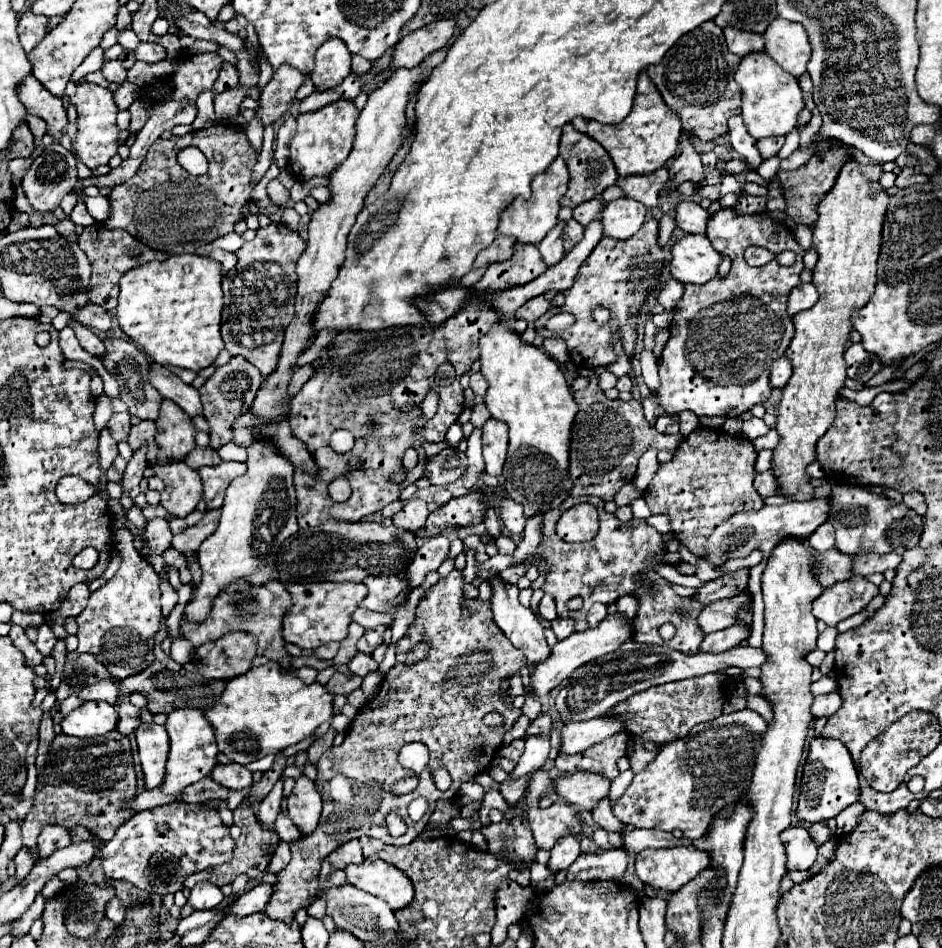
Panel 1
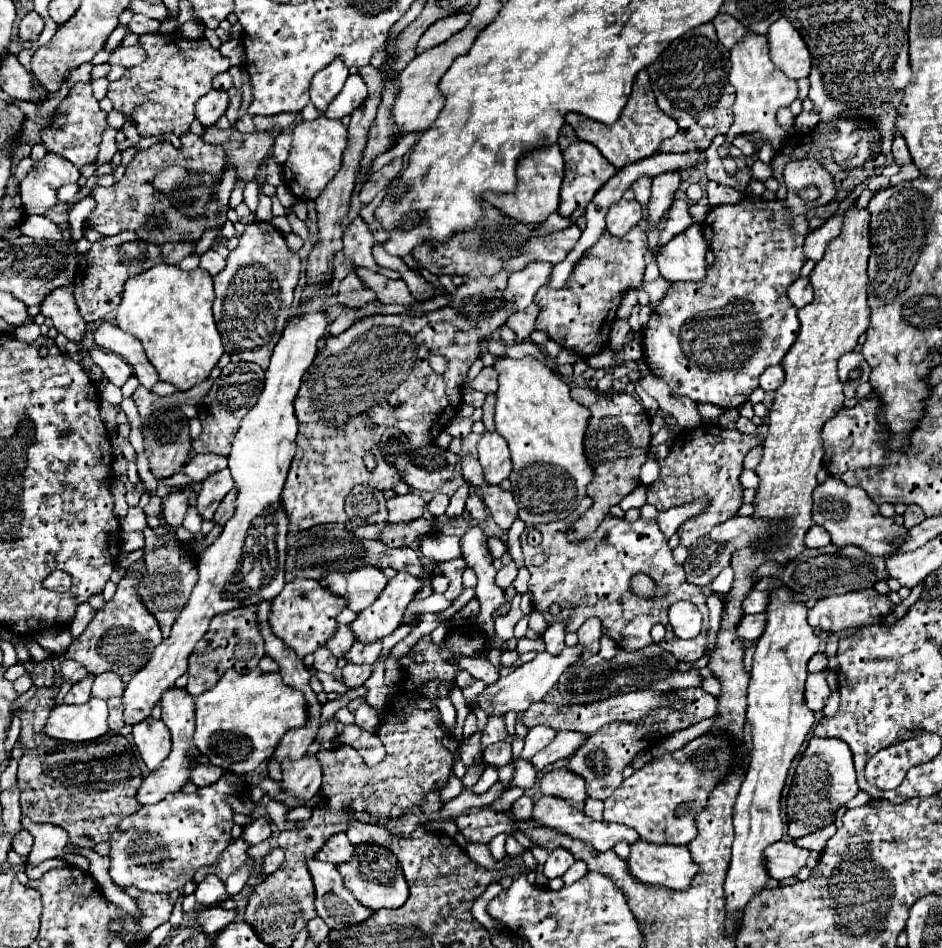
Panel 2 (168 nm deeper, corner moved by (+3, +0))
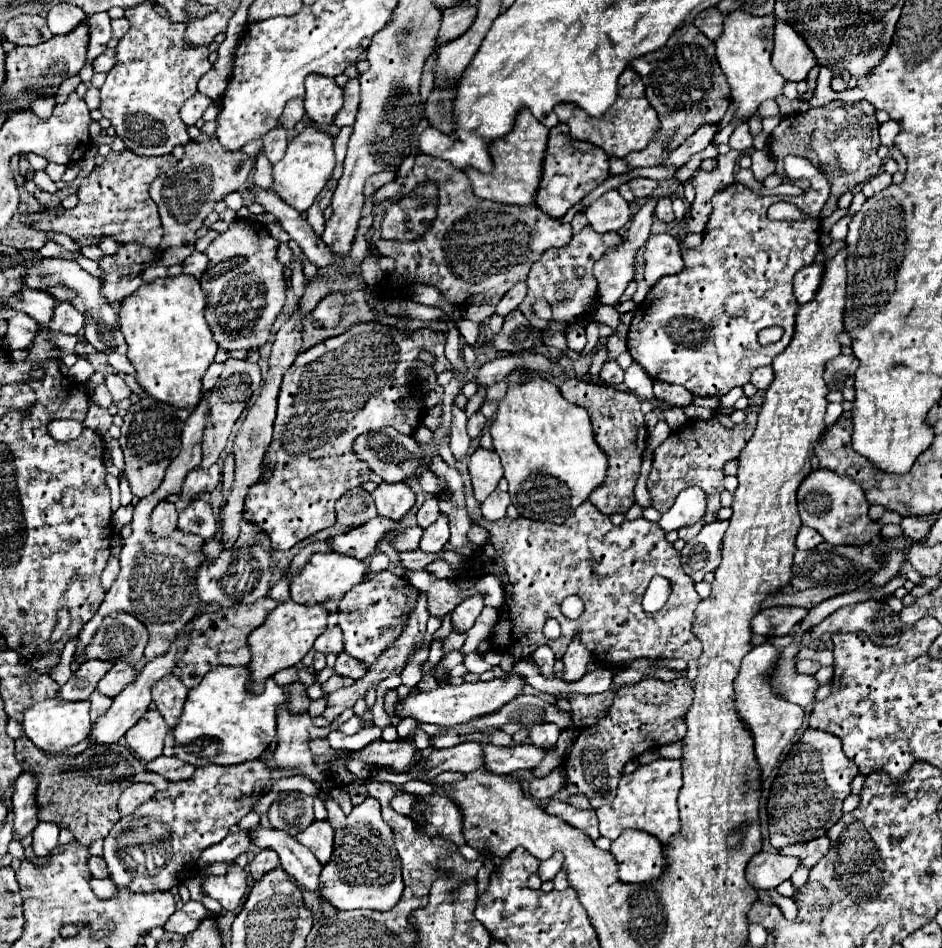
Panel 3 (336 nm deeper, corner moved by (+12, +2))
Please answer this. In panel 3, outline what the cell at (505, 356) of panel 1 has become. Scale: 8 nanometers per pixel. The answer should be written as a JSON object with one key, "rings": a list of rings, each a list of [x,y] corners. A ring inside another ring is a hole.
{"rings":[[[515,370],[509,374],[509,390],[499,402],[491,438],[505,468],[511,504],[525,518],[563,524],[593,488],[605,482],[607,456],[593,436],[587,410],[567,402],[559,388],[537,372]],[[523,376],[529,380],[519,384]]]}

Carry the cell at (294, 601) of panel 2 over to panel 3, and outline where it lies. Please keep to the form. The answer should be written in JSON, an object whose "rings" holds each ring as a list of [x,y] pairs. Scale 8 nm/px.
{"rings":[[[293,600],[279,604],[265,620],[265,624],[261,624],[259,628],[255,628],[249,634],[249,652],[251,652],[251,662],[249,662],[249,692],[261,692],[263,684],[267,678],[271,678],[275,672],[283,670],[283,668],[291,668],[297,662],[301,662],[301,658],[313,648],[313,642],[317,640],[317,636],[321,632],[325,632],[327,628],[327,610],[319,604],[319,606],[303,606],[303,604],[295,604]]]}

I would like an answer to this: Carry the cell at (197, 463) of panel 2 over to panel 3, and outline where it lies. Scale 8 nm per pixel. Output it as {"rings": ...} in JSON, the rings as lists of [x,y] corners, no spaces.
{"rings":[[[213,464],[213,468],[209,468],[209,470],[197,468],[197,470],[189,472],[189,476],[183,482],[181,494],[179,494],[181,498],[175,503],[177,511],[181,512],[185,510],[187,504],[191,504],[195,496],[199,496],[203,492],[215,490],[219,482],[221,482],[221,472],[219,472],[219,466],[217,464]]]}

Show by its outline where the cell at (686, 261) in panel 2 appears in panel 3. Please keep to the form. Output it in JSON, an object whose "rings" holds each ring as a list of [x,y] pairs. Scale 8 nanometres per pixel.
{"rings":[[[651,234],[649,240],[645,242],[643,264],[645,264],[643,278],[647,286],[657,284],[661,276],[681,272],[683,258],[677,238],[671,234]]]}

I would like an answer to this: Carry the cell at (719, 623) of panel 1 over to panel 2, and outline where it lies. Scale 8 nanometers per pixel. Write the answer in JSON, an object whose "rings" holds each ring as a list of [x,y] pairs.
{"rings":[[[752,590],[750,596],[742,602],[742,612],[744,614],[758,614],[758,612],[766,610],[766,604],[768,604],[768,594]]]}

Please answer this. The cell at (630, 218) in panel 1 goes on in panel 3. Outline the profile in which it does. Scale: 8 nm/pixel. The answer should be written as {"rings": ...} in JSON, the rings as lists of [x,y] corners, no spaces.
{"rings":[[[609,190],[589,204],[585,216],[595,232],[619,232],[629,222],[629,204],[617,190]]]}

